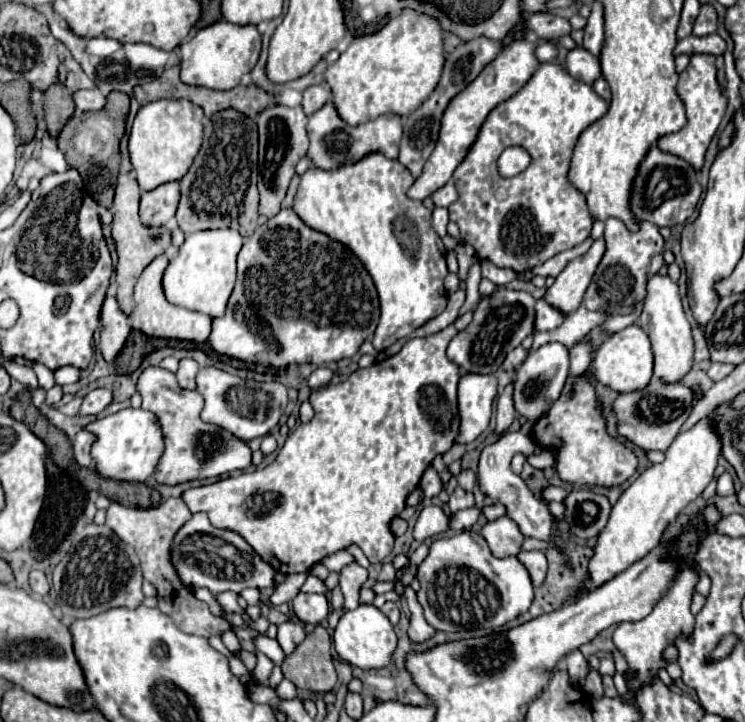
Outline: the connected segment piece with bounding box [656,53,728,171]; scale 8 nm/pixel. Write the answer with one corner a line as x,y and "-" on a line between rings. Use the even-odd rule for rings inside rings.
696,53
690,59
690,65
680,73
680,81
678,81
678,95
682,97
684,105
686,105
686,115
688,115
688,123
684,129
680,129
678,133
670,133
658,139
658,149
664,153
672,153
684,161
688,161
696,171
702,169
704,165
704,155
706,149
714,137
714,133
720,127
720,121
726,113
728,107
728,99
720,89
718,83
718,69
716,69
716,55
704,55
704,53

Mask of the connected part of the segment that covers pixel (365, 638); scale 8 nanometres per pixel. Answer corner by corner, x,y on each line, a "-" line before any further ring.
358,605
354,611
346,611
334,629
334,649
342,661
360,669
382,669
392,661
396,651
396,633
392,623
374,605

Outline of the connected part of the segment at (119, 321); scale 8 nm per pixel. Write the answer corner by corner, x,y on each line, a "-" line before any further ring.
106,297
104,305
102,305
100,323
102,323
100,351
102,351
104,361
112,363
118,357
118,353
122,351
126,339
132,333
128,317
120,311
120,307
118,307
118,303
116,303
114,297

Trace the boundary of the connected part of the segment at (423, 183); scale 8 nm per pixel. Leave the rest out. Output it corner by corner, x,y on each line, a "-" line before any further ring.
542,39
512,41
498,53
498,57
492,63
488,63
482,69
482,73
462,93
458,93
450,101
450,105
442,117
442,127
440,127
440,137
438,137
436,149
434,149
432,157
426,161
422,175
408,189
408,197
422,201
424,197
432,195
436,189
444,187
452,179
452,173
464,161
464,157
468,155
472,145
476,143
480,127
482,127
484,119
490,115
490,111
496,105
500,105
502,101
516,95
526,85
526,81
532,77
532,73
538,69
540,61
536,61
536,45
540,45
540,43
542,43

